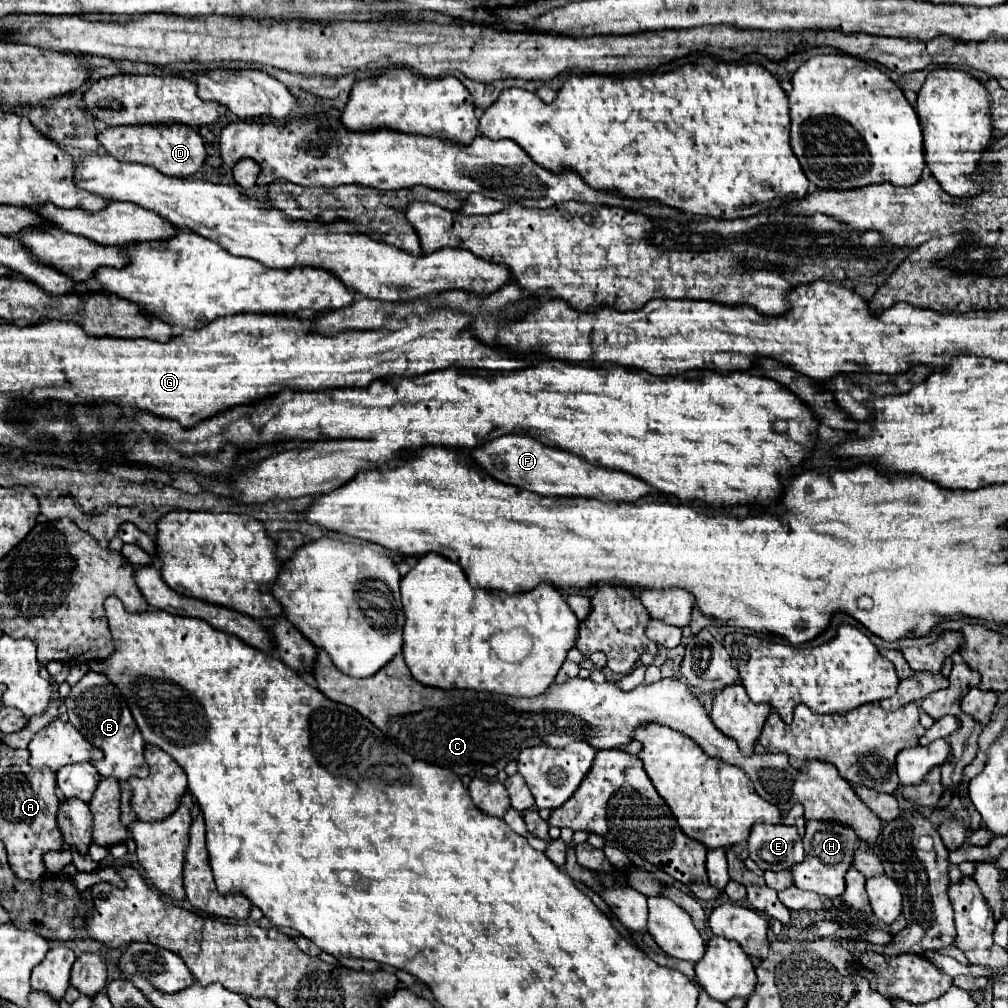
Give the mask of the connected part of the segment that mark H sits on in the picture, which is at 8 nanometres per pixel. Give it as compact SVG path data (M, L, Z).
M808 820L806 822L806 834L802 838L804 842L804 852L806 858L802 864L796 864L792 868L794 872L794 884L802 890L812 890L818 892L826 898L838 898L844 894L844 876L848 872L848 868L852 866L852 858L854 858L854 848L852 846L860 846L860 838L856 836L856 832L836 820Z

